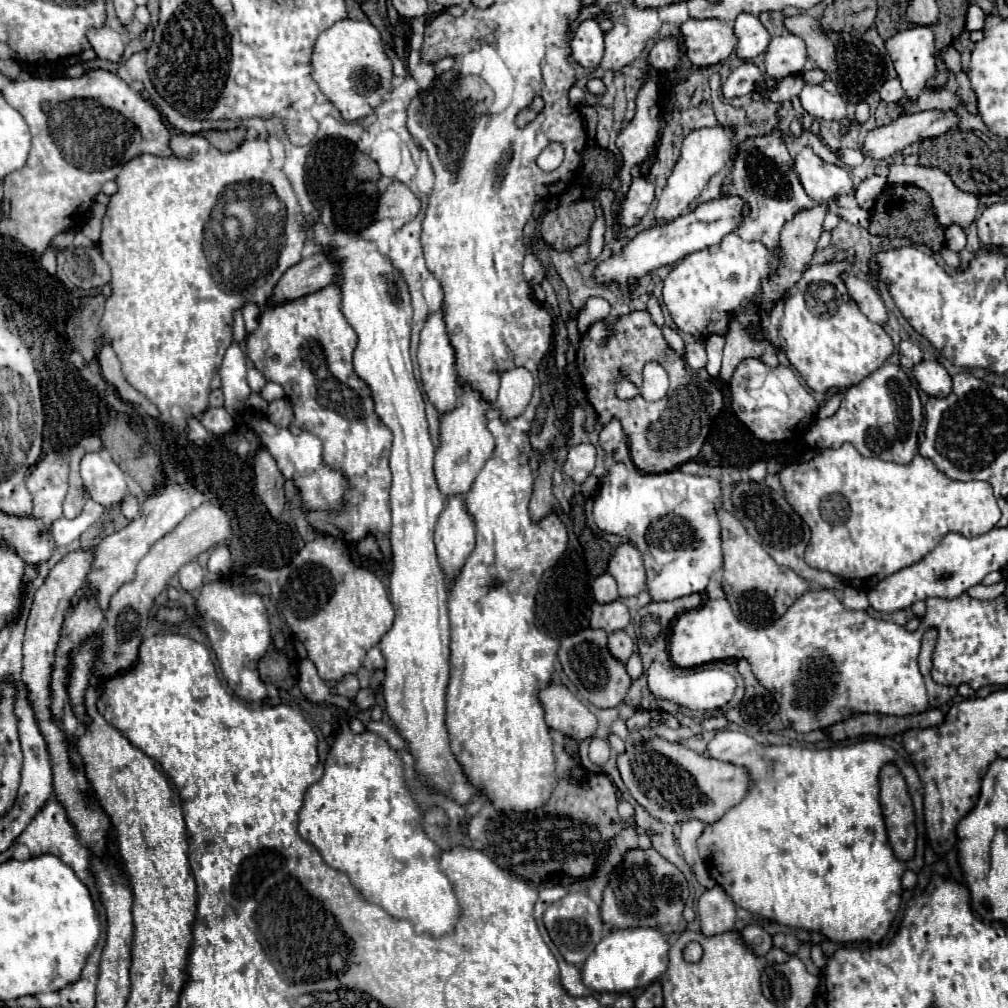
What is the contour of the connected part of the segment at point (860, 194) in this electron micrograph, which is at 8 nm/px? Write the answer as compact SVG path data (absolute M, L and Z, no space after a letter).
M868 176L858 188L856 188L856 202L860 204L860 208L870 210L876 202L876 196L884 190L886 186L886 178L884 176Z

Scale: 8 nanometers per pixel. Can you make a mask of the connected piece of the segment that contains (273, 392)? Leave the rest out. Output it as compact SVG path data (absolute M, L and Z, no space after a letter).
M266 382L266 386L260 390L260 396L262 396L266 402L272 402L272 400L284 398L284 390L282 390L282 386L278 386L276 382Z

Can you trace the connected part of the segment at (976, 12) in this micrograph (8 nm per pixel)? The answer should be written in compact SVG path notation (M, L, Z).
M970 4L968 8L968 20L966 20L966 30L984 30L986 24L986 12L978 4Z

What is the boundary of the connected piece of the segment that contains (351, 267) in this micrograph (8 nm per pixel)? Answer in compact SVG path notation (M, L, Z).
M322 220L308 224L312 242L338 262L336 284L342 300L340 310L358 334L354 348L354 370L368 384L374 398L374 410L384 426L394 434L390 470L390 506L392 506L392 574L390 600L396 612L394 626L380 640L380 650L386 658L384 700L386 714L402 734L408 750L416 756L418 770L426 782L438 786L450 800L466 804L476 786L466 778L460 762L450 750L446 730L446 686L448 686L448 656L450 656L450 626L446 608L444 574L434 552L434 528L444 510L444 498L434 478L434 444L428 432L424 402L414 378L410 360L412 334L412 302L406 280L392 266L378 246L356 232L346 232L336 226L326 226Z

